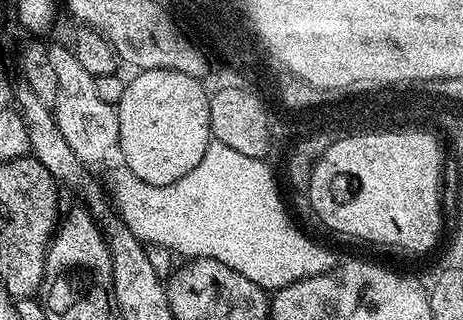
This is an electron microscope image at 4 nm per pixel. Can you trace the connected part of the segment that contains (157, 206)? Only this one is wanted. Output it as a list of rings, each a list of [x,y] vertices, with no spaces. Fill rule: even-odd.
[[[213,142],[208,145],[206,154],[202,154],[202,162],[170,186],[150,186],[133,172],[120,170],[112,180],[110,200],[126,226],[130,226],[132,233],[144,244],[166,246],[177,257],[184,256],[180,258],[217,260],[266,290],[285,288],[302,278],[328,272],[336,267],[338,257],[292,225],[284,209],[284,200],[276,189],[276,180],[266,165],[264,160],[246,158],[246,154],[230,150],[230,146]]]

